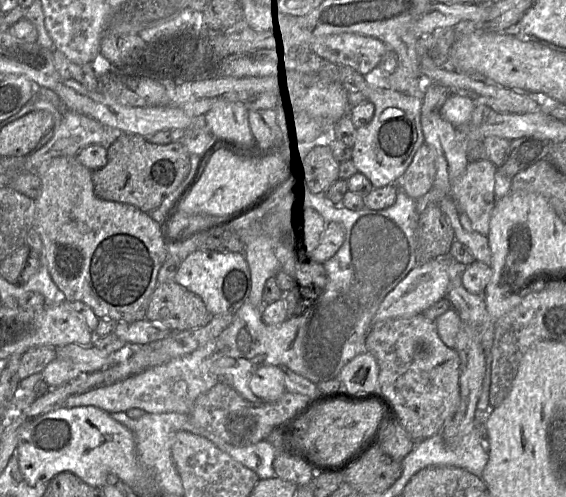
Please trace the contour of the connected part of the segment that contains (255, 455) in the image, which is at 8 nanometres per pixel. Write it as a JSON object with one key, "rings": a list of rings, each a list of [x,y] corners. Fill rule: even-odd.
{"rings":[[[262,440],[245,447],[236,447],[227,443],[219,444],[217,447],[254,471],[260,480],[276,477],[273,460],[278,450],[269,441]]]}

